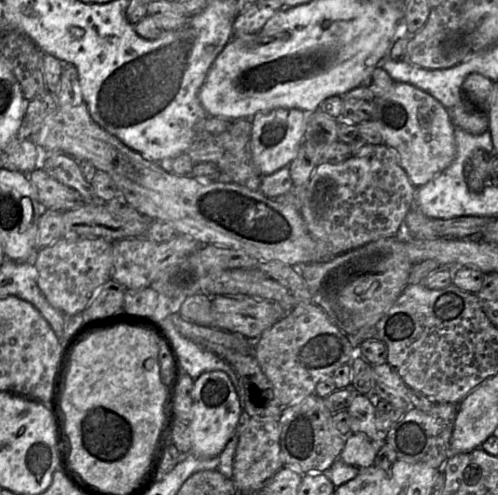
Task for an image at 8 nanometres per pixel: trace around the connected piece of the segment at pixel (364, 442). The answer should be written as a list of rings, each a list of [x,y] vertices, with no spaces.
[[[364,433],[353,434],[346,441],[339,459],[360,469],[371,467],[384,443],[376,442]]]

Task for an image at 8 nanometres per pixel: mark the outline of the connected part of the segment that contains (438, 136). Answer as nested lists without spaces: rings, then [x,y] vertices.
[[[394,82],[388,93],[382,97],[375,97],[373,119],[370,120],[377,122],[384,144],[397,155],[401,167],[415,188],[435,178],[456,158],[455,126],[451,122],[447,109],[433,96],[413,85]]]

